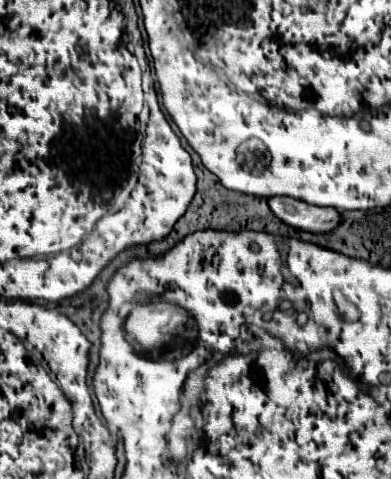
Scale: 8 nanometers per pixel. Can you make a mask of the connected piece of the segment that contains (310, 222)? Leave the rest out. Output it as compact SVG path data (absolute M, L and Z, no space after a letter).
M270 197L268 207L285 224L314 233L330 231L340 223L336 209L310 205L294 197Z

